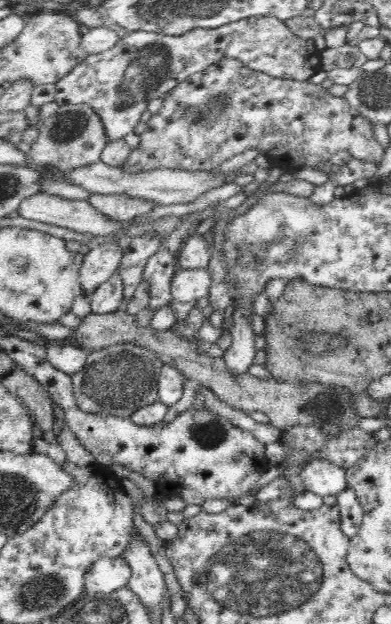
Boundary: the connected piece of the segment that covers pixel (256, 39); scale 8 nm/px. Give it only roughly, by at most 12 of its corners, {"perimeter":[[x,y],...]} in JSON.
{"perimeter":[[257,16],[173,37],[132,31],[56,85],[107,142],[223,59],[309,81],[313,40]]}

